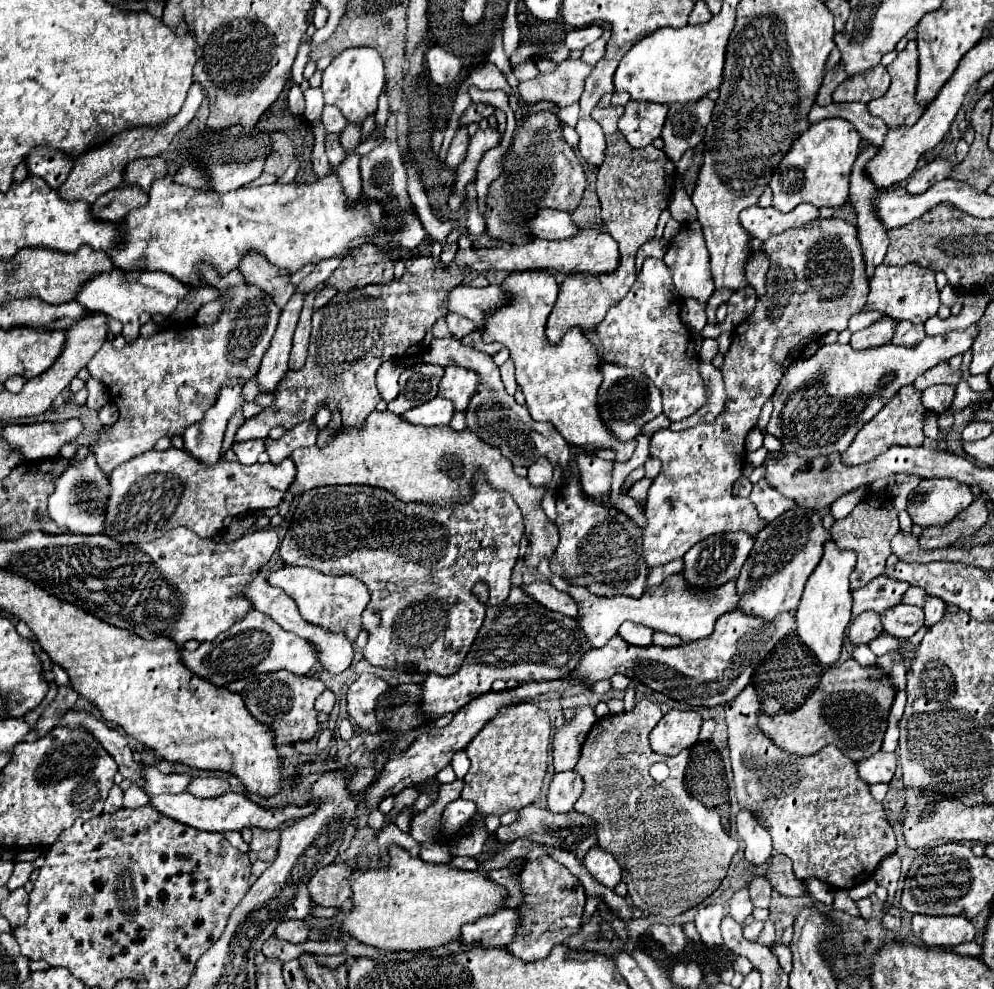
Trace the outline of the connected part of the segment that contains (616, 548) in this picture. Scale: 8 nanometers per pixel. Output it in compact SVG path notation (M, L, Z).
M571 460L571 476L567 484L557 492L557 528L561 534L553 574L559 574L575 586L587 588L595 596L641 596L645 592L647 562L643 556L643 534L641 528L623 512L615 508L597 506L581 496L579 470Z

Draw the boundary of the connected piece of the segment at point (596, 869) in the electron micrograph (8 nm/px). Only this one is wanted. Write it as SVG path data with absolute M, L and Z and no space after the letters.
M599 846L587 852L583 864L587 872L607 888L615 888L621 882L621 868L617 860L613 858L613 854L601 850Z

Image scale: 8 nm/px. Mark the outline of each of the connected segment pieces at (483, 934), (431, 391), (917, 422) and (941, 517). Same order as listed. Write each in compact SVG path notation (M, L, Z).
M499 908L497 912L485 916L485 918L479 918L475 922L469 922L469 924L461 926L461 938L459 938L459 942L465 944L465 946L469 946L473 942L479 942L483 948L503 948L513 938L513 930L515 928L517 928L517 910Z
M433 364L407 366L399 378L399 396L389 402L389 412L405 414L415 406L437 396L437 384L443 378L443 368Z
M913 384L903 386L889 404L883 406L883 410L869 420L859 432L857 438L851 442L851 446L845 450L845 454L841 454L843 464L845 466L857 466L863 462L873 460L877 454L885 452L889 446L897 444L897 446L921 446L925 440L923 434L923 424L925 424L925 416L927 416L929 408L925 408L921 404L921 392L913 388Z
M921 480L911 492L907 512L923 528L945 526L975 500L969 486L953 480Z

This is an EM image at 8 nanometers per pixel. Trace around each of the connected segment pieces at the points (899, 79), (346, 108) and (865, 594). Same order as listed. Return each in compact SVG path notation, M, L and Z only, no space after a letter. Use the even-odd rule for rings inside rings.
M909 42L903 52L887 66L891 74L891 86L885 96L867 104L871 116L881 118L889 128L913 126L921 114L923 106L915 102L917 88L917 42Z
M347 48L323 72L321 90L325 94L325 104L333 104L341 110L347 122L363 124L363 120L377 112L377 100L385 88L383 60L377 50L371 48Z
M879 576L877 580L869 582L869 586L863 586L861 590L853 592L853 618L857 618L865 610L873 610L881 614L901 604L901 598L907 590L909 590L907 582Z

